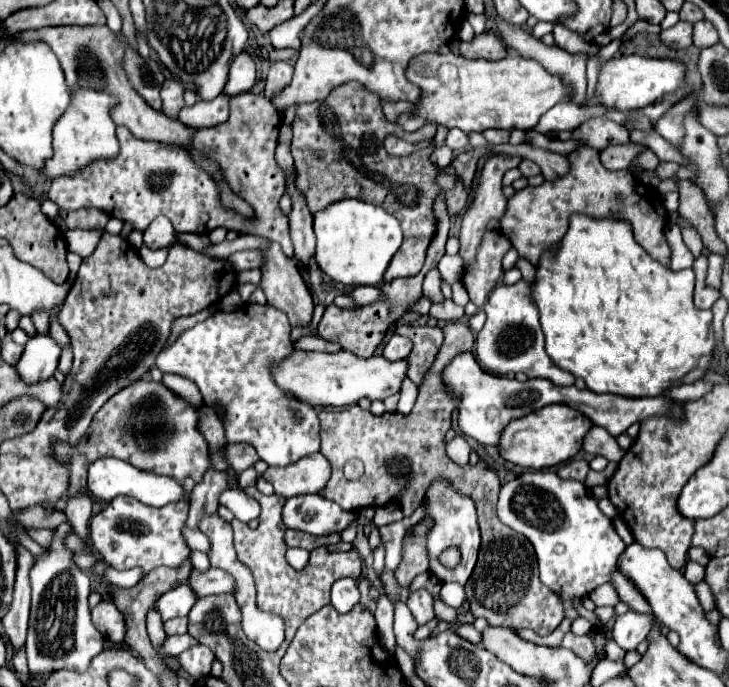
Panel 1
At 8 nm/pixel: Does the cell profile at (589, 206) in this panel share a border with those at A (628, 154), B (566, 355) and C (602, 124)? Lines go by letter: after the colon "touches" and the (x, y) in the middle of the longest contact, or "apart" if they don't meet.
A: touches (606, 167)
B: touches (606, 217)
C: touches (592, 147)

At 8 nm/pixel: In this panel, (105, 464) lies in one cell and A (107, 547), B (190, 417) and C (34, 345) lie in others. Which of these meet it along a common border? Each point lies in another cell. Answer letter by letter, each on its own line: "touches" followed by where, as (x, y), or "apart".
A: touches (145, 503)
B: touches (128, 463)
C: apart

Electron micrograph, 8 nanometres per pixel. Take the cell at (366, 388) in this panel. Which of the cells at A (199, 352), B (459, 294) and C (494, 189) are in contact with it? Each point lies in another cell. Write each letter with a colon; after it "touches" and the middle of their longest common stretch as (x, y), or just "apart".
A: touches (286, 391)
B: apart
C: apart

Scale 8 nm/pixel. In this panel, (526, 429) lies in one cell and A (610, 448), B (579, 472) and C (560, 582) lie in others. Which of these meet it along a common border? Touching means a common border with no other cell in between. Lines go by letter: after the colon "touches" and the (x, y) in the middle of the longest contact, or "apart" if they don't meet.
A: touches (584, 437)
B: touches (564, 462)
C: touches (542, 468)

